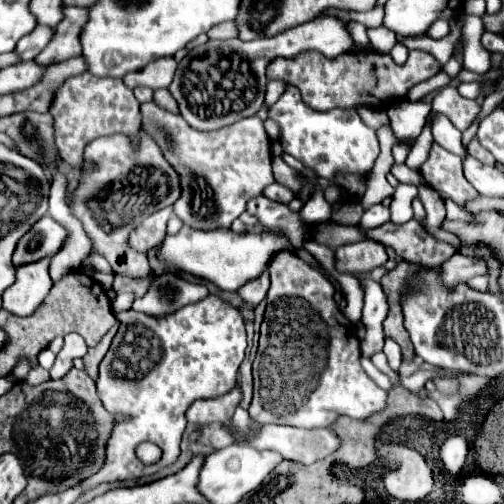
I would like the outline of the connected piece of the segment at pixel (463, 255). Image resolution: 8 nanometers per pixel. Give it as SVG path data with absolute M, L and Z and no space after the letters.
M462 249L455 253L442 265L442 275L448 285L456 285L458 281L468 281L470 277L484 275L486 273L486 261L484 257L474 257L474 253L468 254Z

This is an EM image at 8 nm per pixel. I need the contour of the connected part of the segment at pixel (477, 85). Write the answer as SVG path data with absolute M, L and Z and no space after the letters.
M477 81L461 83L458 87L459 94L468 99L477 99L477 97L480 96L481 90L482 83Z

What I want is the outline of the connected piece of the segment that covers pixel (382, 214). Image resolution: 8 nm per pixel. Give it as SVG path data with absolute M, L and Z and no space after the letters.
M380 203L380 205L372 205L372 209L364 211L360 225L362 227L376 227L376 225L382 225L384 221L390 221L390 211L388 211L388 207L384 207Z

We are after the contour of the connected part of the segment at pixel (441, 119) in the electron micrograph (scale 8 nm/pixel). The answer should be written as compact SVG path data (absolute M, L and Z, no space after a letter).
M432 115L432 135L434 135L434 141L448 149L450 153L456 153L460 157L466 157L466 151L462 147L462 133L448 121L448 117L444 115Z

